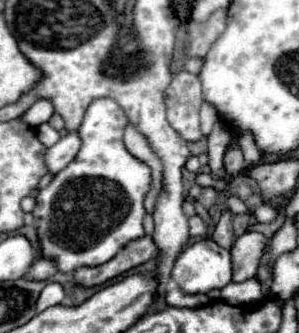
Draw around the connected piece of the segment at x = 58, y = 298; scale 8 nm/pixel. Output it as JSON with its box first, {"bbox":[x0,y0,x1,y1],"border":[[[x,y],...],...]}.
{"bbox":[36,283,66,311],"border":[[[48,283],[48,285],[42,289],[40,297],[38,297],[36,309],[38,309],[38,311],[46,311],[48,307],[54,307],[54,305],[62,303],[64,297],[66,297],[66,293],[64,293],[64,287],[62,287],[60,283]]]}

